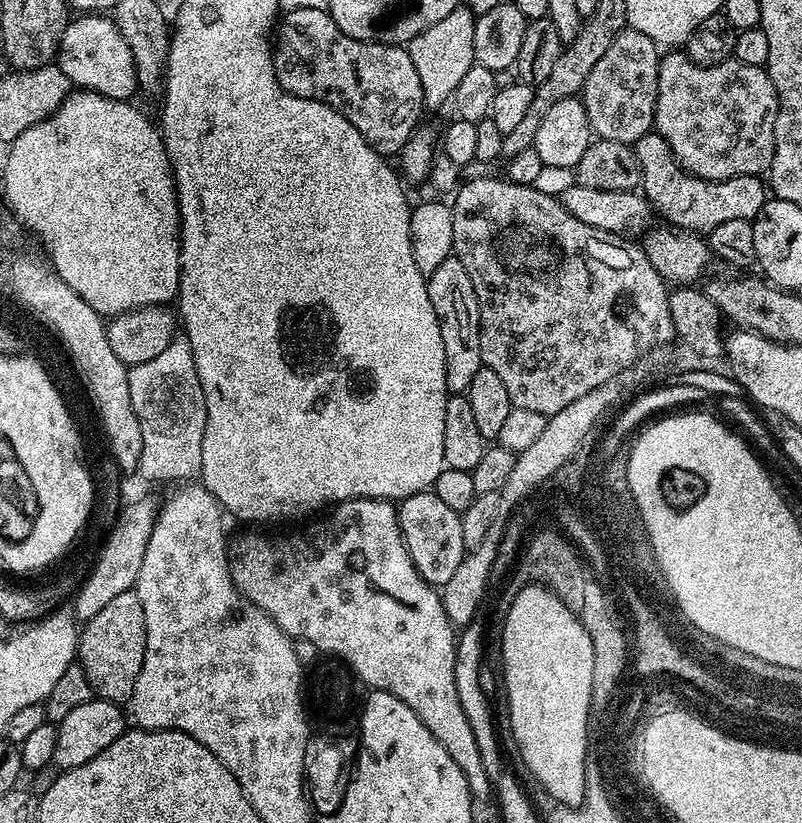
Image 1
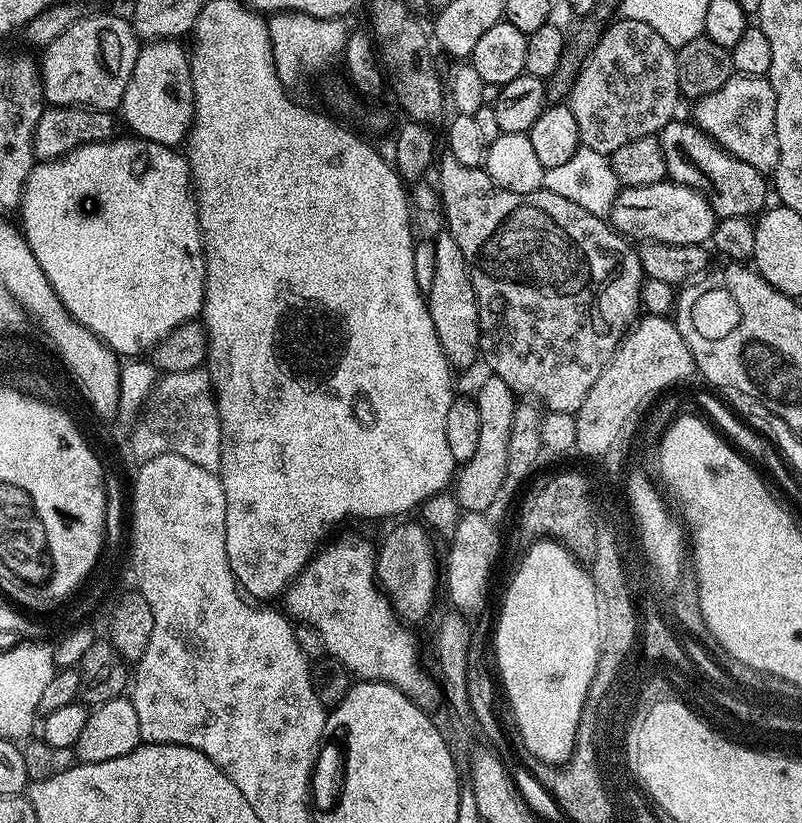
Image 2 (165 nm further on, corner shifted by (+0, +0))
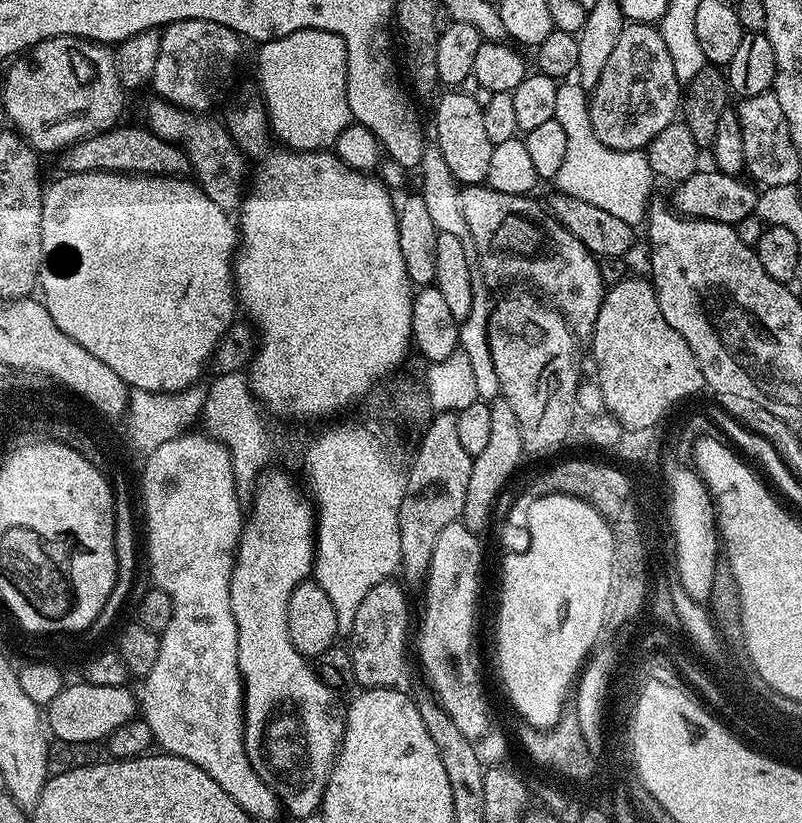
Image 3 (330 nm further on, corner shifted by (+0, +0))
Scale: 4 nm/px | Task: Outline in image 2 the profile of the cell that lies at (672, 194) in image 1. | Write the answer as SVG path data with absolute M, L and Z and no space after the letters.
M672 119L658 134L662 155L666 157L667 179L692 187L703 194L717 217L755 217L764 211L770 196L770 184L765 173L754 170L750 162L742 162L717 146L702 129L687 119Z

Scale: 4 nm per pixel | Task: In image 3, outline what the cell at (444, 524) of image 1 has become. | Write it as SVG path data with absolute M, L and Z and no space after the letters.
M389 578L378 582L358 606L350 637L350 651L354 662L356 684L365 688L395 688L403 685L410 660L410 632L408 636L408 600L404 592Z

